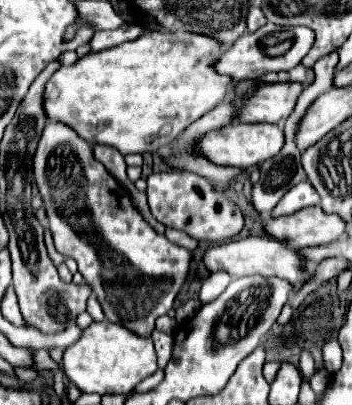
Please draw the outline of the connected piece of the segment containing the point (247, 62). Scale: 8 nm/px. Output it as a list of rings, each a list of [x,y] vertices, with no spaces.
[[[267,23],[255,33],[239,37],[231,47],[227,47],[215,67],[219,73],[231,75],[235,81],[255,81],[269,71],[293,69],[301,63],[301,59],[309,53],[311,47],[313,31],[309,31],[309,27],[277,27],[275,23]]]

